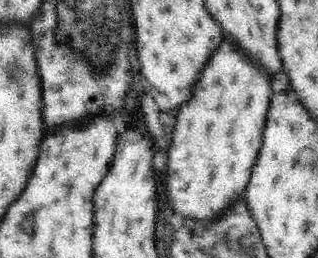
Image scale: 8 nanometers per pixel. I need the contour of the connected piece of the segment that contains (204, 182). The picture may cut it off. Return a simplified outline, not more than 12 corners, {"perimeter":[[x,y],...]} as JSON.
{"perimeter":[[231,39],[179,109],[175,211],[205,223],[251,177],[271,77]]}

